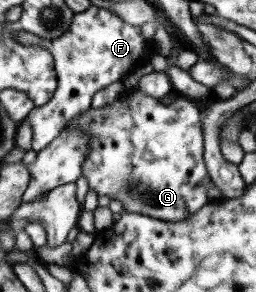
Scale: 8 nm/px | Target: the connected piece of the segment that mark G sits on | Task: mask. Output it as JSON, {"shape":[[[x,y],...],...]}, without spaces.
{"shape":[[[136,87],[131,90],[125,90],[125,92],[123,91],[116,100],[99,109],[93,110],[88,108],[86,112],[77,116],[77,119],[71,120],[71,123],[68,123],[61,131],[74,130],[75,128],[83,131],[83,133],[87,133],[87,154],[83,156],[83,162],[81,162],[81,175],[87,181],[88,188],[93,189],[96,196],[105,194],[109,200],[111,198],[119,200],[124,212],[142,214],[143,216],[155,217],[157,220],[171,220],[171,222],[175,222],[175,220],[183,220],[183,218],[191,216],[191,214],[195,214],[199,208],[207,203],[207,187],[210,186],[210,178],[202,159],[203,140],[202,129],[200,128],[200,112],[198,106],[190,98],[177,96],[171,103],[164,105],[158,99],[145,96]]]}

